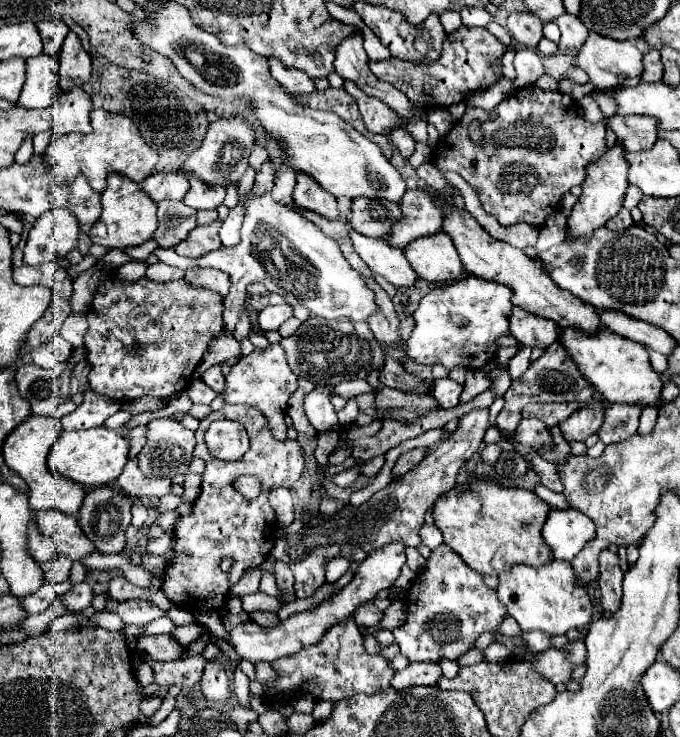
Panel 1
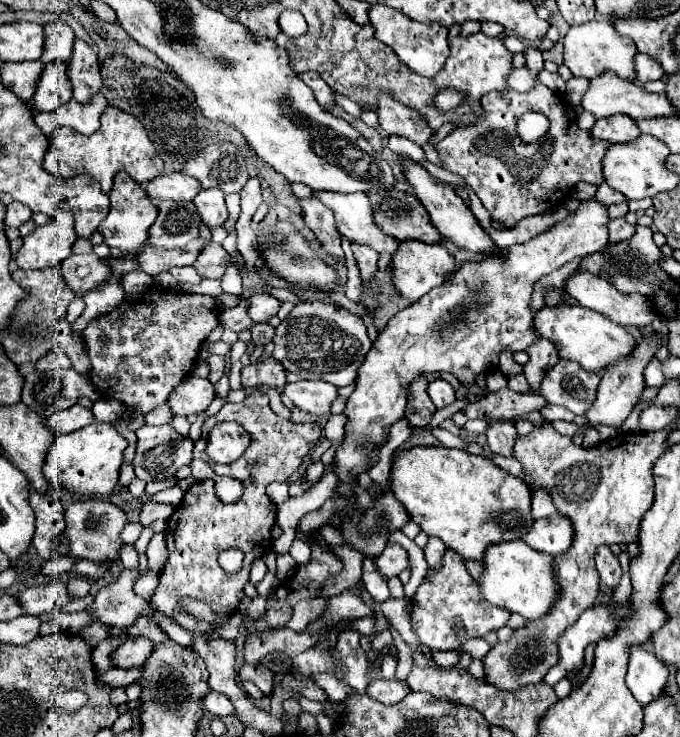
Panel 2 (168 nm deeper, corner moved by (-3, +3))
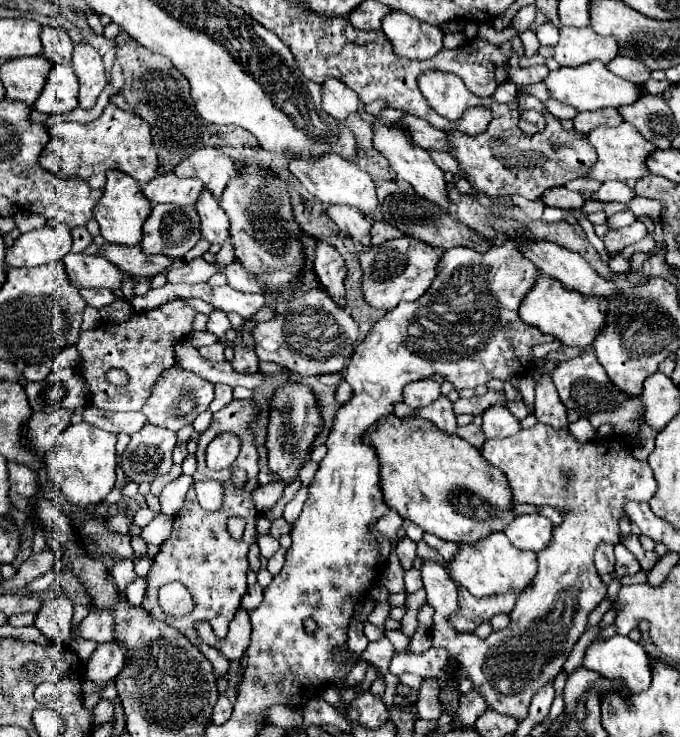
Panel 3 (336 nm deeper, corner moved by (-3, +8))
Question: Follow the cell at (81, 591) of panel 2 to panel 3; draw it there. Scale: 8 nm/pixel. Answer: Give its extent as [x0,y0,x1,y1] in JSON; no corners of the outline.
[36,596,74,644]

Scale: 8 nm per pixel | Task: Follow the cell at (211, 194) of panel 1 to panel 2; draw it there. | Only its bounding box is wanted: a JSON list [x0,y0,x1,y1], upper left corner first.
[194,189,228,227]

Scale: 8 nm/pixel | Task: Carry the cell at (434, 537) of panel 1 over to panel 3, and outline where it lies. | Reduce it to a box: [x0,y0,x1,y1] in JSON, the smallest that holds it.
[420,424,656,720]

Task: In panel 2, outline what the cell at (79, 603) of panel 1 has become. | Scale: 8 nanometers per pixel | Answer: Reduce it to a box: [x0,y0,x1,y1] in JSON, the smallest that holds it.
[18,579,72,615]

